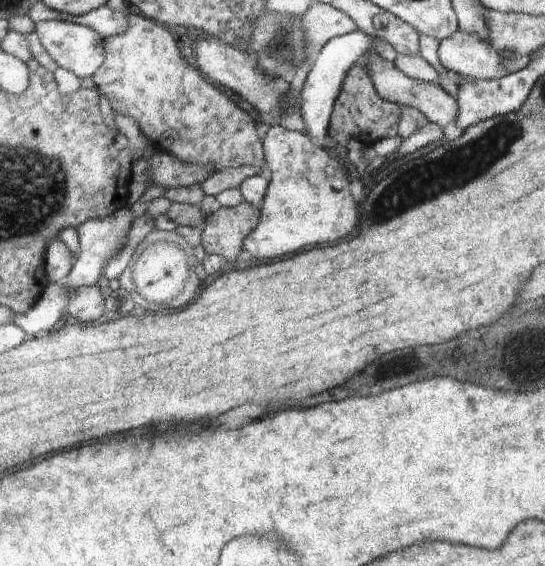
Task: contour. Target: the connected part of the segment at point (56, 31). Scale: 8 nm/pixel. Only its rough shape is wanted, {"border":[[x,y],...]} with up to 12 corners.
{"border":[[82,24],[37,25],[46,51],[81,80],[105,62],[105,39]]}

